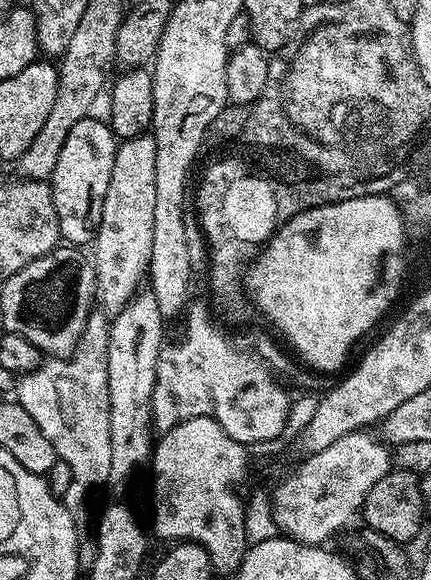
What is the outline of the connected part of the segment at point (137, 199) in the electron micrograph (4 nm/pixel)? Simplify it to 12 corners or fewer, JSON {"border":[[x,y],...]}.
{"border":[[151,133],[116,147],[96,296],[109,315],[145,285],[154,244]]}

